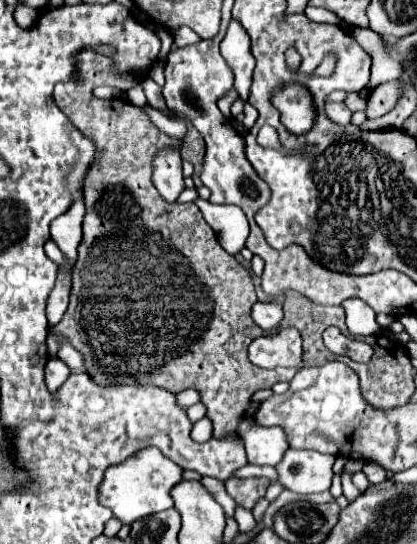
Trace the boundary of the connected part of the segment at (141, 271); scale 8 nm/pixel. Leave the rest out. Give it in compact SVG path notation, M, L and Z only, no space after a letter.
M85 50L85 52L81 52L79 56L77 56L77 62L79 62L79 76L83 74L83 82L63 82L63 84L57 84L55 86L55 90L53 90L53 98L55 98L55 102L57 102L57 106L69 116L69 120L85 134L85 136L89 136L89 138L93 138L93 142L97 144L97 158L95 158L95 162L93 162L93 166L91 166L91 170L89 170L89 174L87 174L87 178L85 178L85 206L87 206L87 214L85 214L85 220L83 220L83 240L81 240L81 244L79 244L79 256L77 256L77 264L75 264L75 270L73 270L73 288L71 288L71 298L69 298L69 308L67 308L67 312L65 312L65 316L63 316L63 320L57 324L57 328L55 328L55 336L51 336L49 338L49 354L53 356L55 354L55 338L57 336L65 336L81 354L83 354L83 362L85 362L85 368L87 368L87 374L91 376L91 380L95 382L95 384L101 384L101 386L141 386L141 384L153 384L153 386L161 386L161 388L165 388L165 390L169 390L169 392L173 392L173 394L179 394L179 392L183 392L185 388L193 388L193 390L197 390L201 395L201 402L206 406L207 413L206 416L211 420L213 424L213 437L214 438L223 438L228 435L237 435L237 434L227 434L227 433L237 433L237 429L239 423L241 422L241 418L244 416L247 408L251 403L252 395L260 389L268 389L275 384L275 382L279 382L279 380L291 380L293 378L293 374L295 374L295 368L284 368L278 367L275 370L263 370L263 368L259 368L259 371L256 371L256 366L251 364L249 360L247 360L247 348L251 344L251 340L255 340L257 336L263 336L263 330L261 328L257 328L255 326L255 322L253 322L253 318L251 318L251 306L257 302L257 296L255 296L255 290L253 290L253 282L251 282L251 276L249 276L249 272L237 262L237 258L233 258L233 256L229 256L223 248L221 248L221 244L217 242L217 236L215 236L215 232L209 228L209 224L203 220L203 214L201 214L201 210L195 206L195 204L169 204L169 202L165 202L161 196L159 196L159 192L157 192L157 188L153 186L153 182L151 182L151 176L153 176L153 160L155 160L155 156L161 152L161 150L165 150L165 148L175 148L175 150L181 150L181 146L183 146L183 142L181 140L177 140L177 138L171 138L171 136L167 136L165 132L161 132L153 122L151 122L151 118L149 118L149 114L145 112L145 108L139 108L139 106L135 106L135 104L131 104L131 102L127 102L127 100L123 100L123 98L111 98L111 100L99 100L99 98L95 98L93 94L91 94L91 90L94 90L97 86L101 84L105 84L108 86L113 86L119 88L122 92L126 92L136 85L136 80L133 76L127 76L127 74L117 75L114 72L113 62L110 58L102 56L101 54L97 54L97 52L93 52L93 50Z

